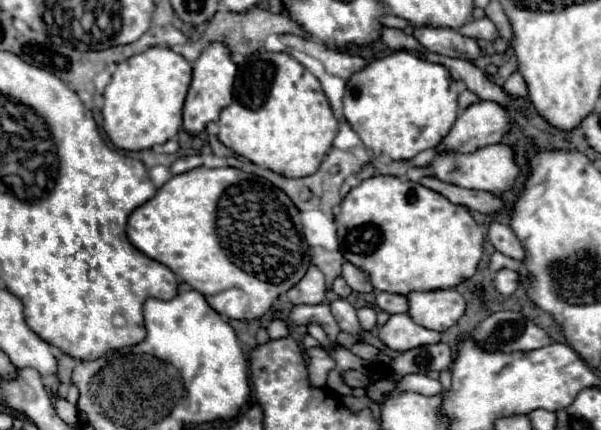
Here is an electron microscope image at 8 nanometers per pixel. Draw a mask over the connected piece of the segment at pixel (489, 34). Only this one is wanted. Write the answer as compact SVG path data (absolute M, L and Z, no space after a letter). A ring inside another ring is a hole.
M488 17L472 19L466 25L462 25L458 31L466 37L482 37L484 41L494 41L498 37L498 29L494 27L494 23Z

